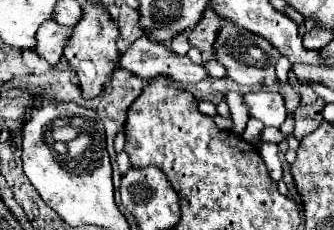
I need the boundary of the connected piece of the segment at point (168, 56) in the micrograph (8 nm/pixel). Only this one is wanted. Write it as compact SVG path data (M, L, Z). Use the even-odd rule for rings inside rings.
M142 35L130 45L130 49L122 55L120 67L146 81L164 75L180 85L198 83L208 77L204 65L194 65L188 55L176 55L166 45L152 41L150 35Z

